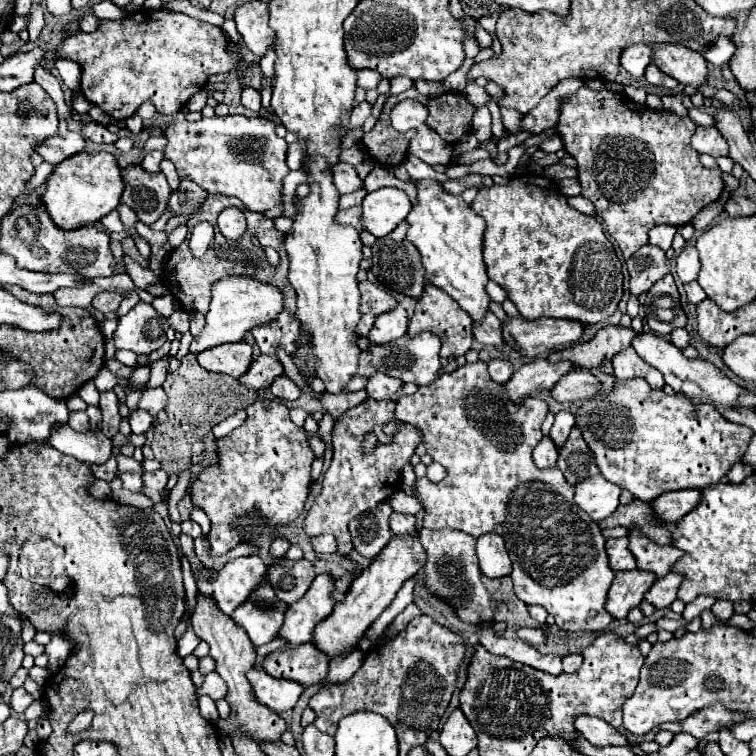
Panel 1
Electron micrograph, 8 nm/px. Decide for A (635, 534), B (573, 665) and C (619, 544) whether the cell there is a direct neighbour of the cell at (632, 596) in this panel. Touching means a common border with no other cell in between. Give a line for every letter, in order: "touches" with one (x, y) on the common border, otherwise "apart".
A: touches (647, 571)
B: apart
C: touches (625, 569)

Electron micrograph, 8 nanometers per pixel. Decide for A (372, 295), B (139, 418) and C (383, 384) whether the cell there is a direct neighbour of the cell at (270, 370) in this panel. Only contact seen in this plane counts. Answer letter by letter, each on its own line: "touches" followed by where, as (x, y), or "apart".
A: apart
B: apart
C: apart

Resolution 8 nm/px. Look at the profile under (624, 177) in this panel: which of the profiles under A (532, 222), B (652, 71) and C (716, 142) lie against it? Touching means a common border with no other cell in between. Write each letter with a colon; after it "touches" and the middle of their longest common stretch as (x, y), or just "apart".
A: touches (603, 227)
B: apart
C: touches (690, 144)

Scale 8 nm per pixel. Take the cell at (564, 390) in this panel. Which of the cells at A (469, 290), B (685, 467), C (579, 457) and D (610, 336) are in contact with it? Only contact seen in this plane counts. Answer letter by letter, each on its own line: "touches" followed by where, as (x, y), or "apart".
A: apart
B: touches (592, 397)
C: apart
D: touches (585, 368)

